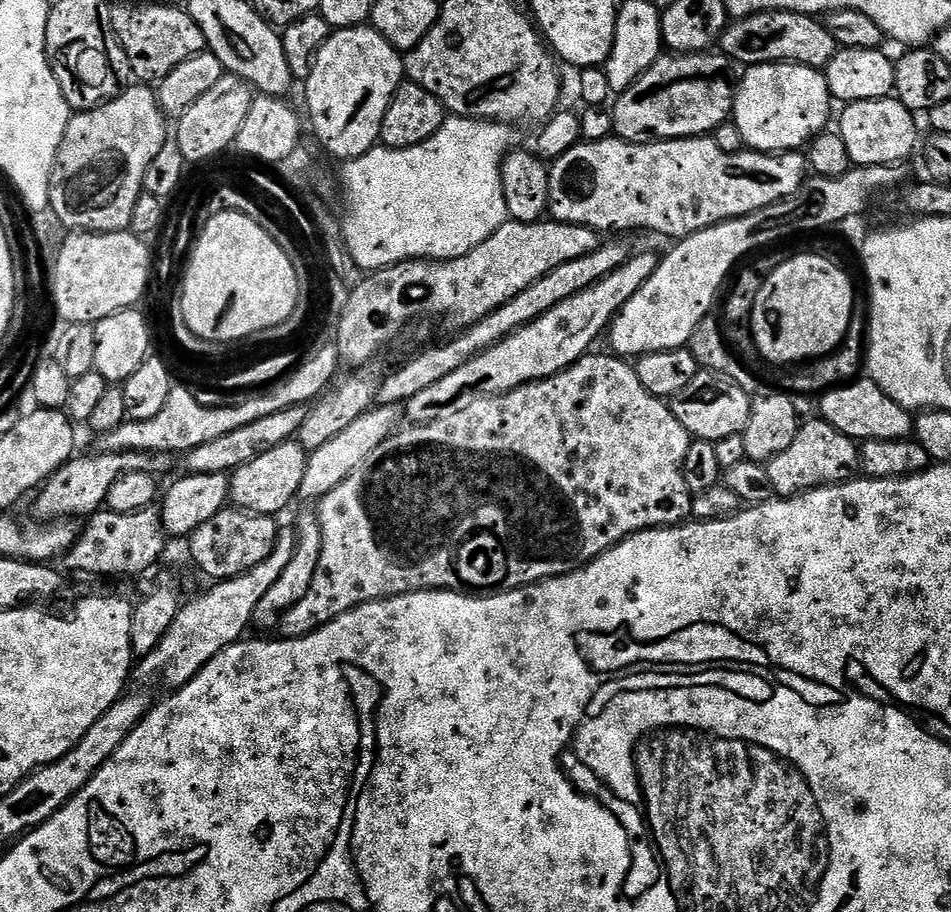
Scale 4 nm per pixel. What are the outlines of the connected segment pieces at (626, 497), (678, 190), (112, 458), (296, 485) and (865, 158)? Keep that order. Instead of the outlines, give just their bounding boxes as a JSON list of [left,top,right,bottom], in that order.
[[279,354,693,640],[548,138,809,238],[34,450,173,521],[230,442,308,517],[838,98,918,168]]

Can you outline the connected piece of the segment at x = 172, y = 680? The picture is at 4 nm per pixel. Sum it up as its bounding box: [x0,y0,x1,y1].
[135,527,295,690]

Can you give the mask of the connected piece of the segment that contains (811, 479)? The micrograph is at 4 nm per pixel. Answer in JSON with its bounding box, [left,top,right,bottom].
[766,418,860,497]

